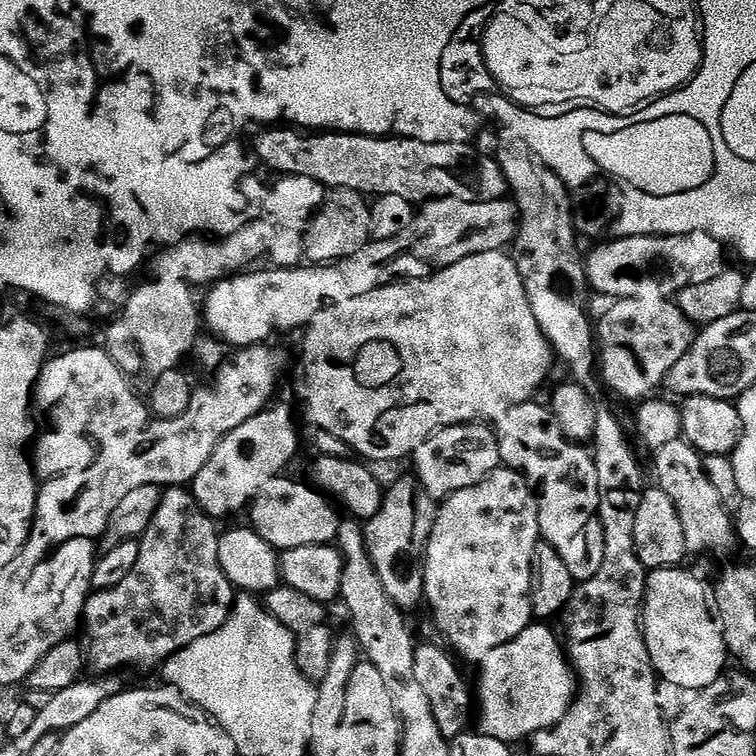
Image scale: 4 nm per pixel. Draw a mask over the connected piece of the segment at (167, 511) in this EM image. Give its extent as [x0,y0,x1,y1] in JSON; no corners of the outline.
[82,486,234,674]

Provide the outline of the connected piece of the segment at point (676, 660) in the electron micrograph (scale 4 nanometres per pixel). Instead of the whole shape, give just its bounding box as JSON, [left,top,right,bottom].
[642,567,730,690]

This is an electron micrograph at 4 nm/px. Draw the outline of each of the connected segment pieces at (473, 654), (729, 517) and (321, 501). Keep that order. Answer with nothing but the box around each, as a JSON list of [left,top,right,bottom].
[[424,466,542,662],[655,438,738,553],[250,474,342,550]]

